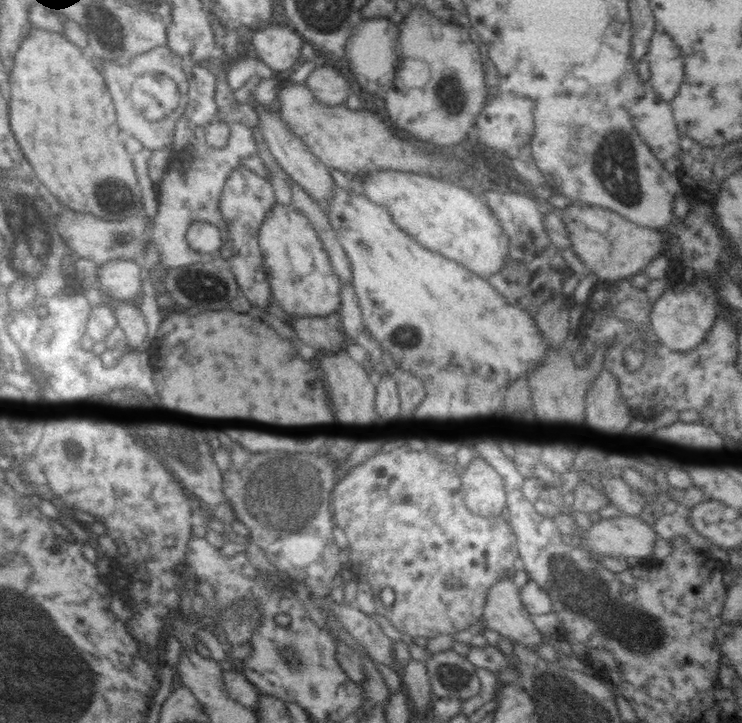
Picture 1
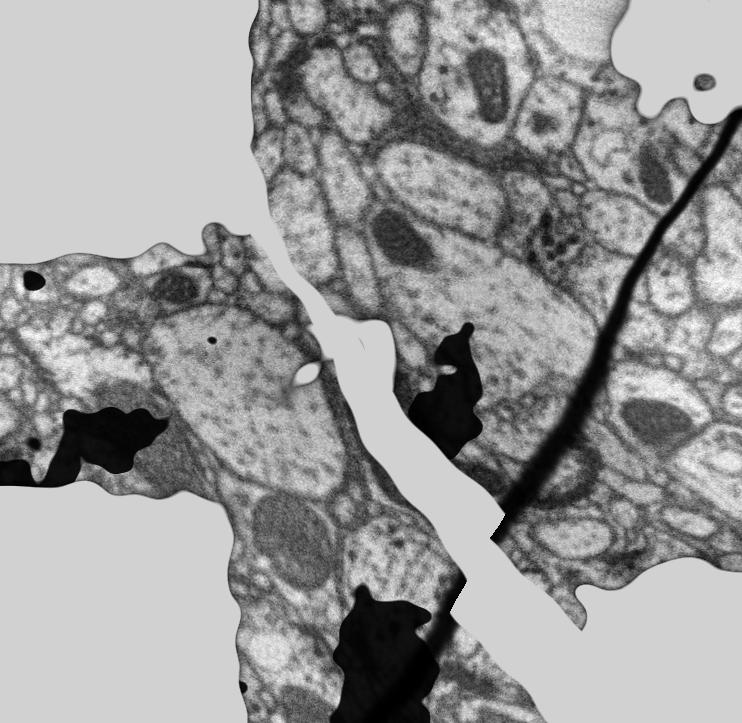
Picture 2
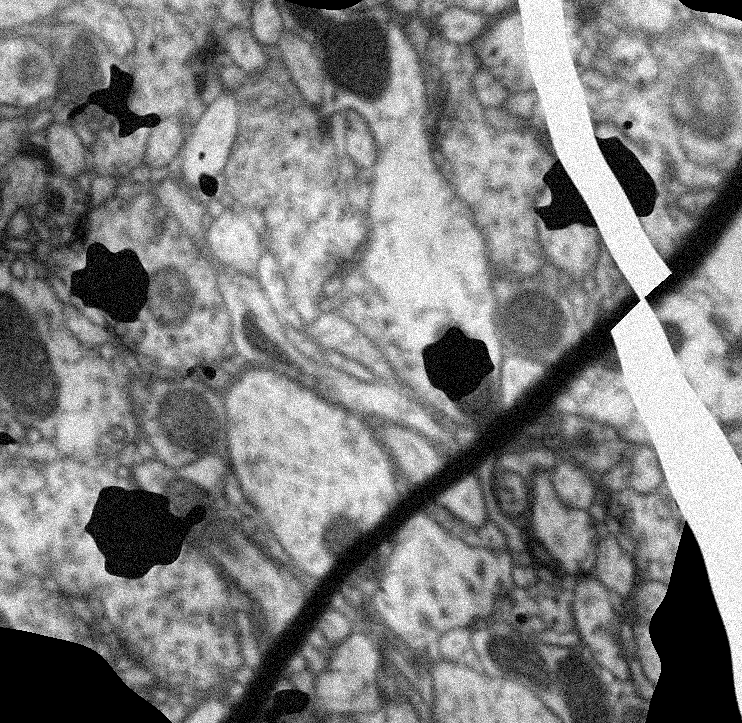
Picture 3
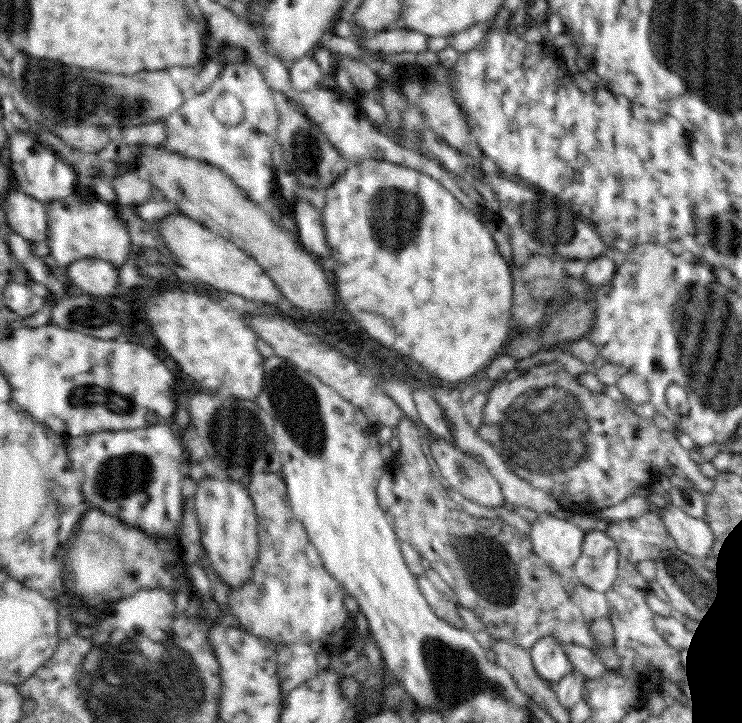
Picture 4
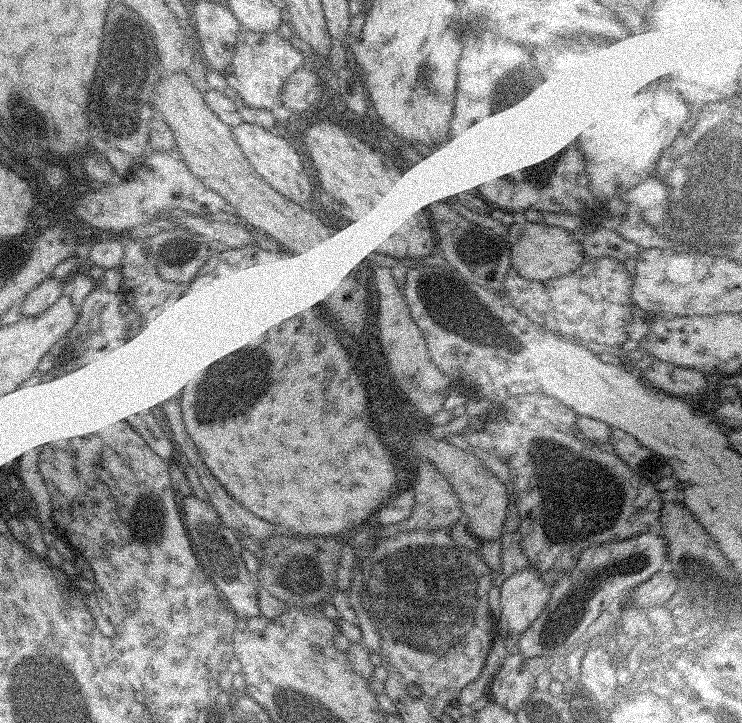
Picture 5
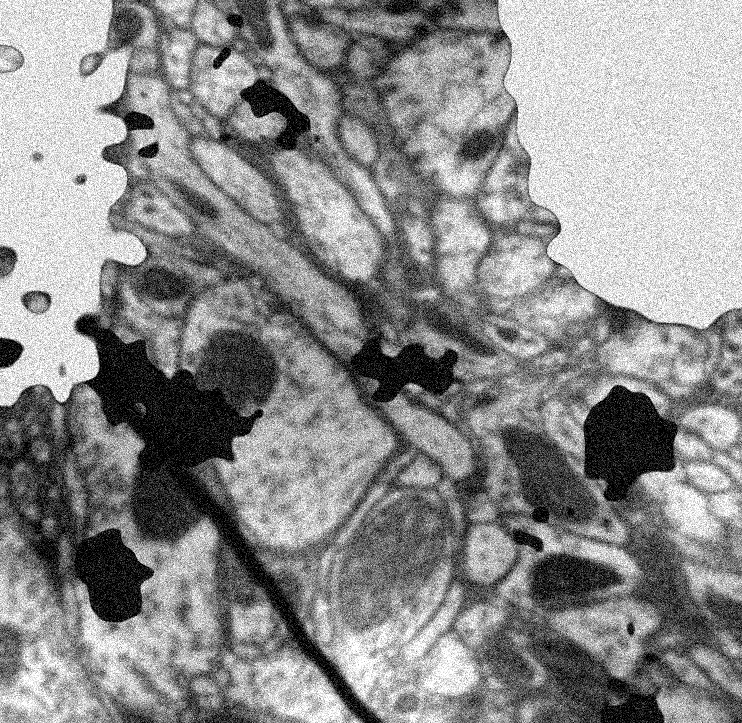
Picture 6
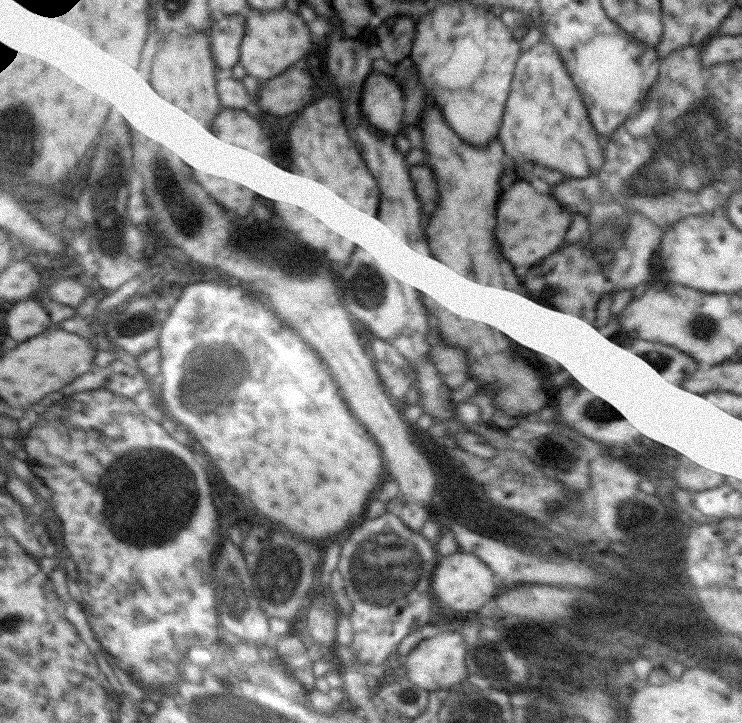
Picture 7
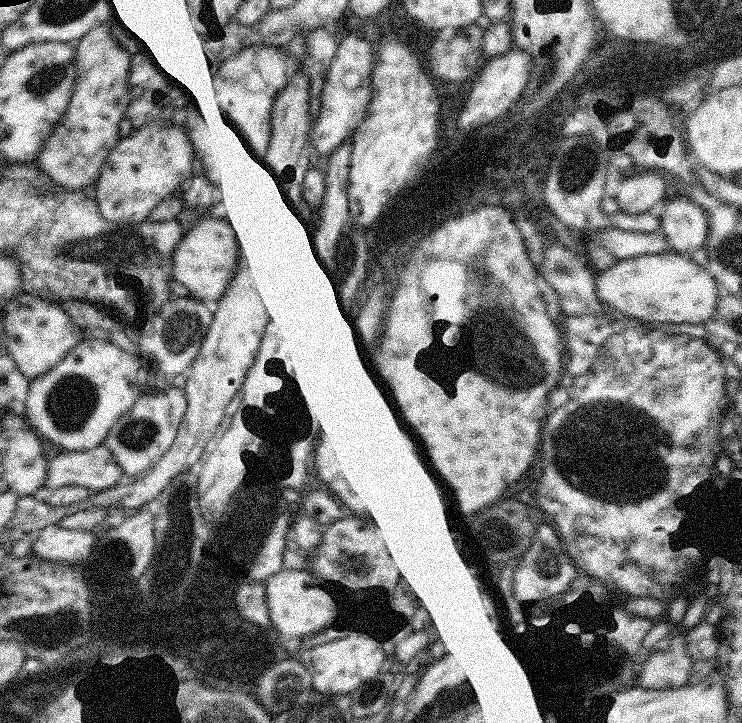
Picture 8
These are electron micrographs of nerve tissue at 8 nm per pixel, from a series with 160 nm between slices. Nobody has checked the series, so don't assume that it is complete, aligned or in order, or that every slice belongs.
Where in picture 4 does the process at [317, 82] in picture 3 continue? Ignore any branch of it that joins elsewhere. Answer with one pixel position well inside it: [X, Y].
[518, 661]

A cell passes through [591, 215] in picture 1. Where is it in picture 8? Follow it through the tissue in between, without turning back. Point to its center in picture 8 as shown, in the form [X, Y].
[205, 261]

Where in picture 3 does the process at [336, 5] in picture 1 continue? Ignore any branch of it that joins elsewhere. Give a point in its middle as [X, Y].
[662, 549]

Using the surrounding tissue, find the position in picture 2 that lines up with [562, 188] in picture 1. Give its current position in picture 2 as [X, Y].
[593, 174]

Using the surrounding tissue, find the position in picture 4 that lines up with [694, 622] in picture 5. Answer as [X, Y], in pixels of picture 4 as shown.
[606, 719]

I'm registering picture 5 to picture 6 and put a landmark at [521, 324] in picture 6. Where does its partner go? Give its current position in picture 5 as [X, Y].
[542, 315]

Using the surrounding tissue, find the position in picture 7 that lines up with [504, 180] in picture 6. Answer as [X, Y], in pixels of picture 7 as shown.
[513, 125]

